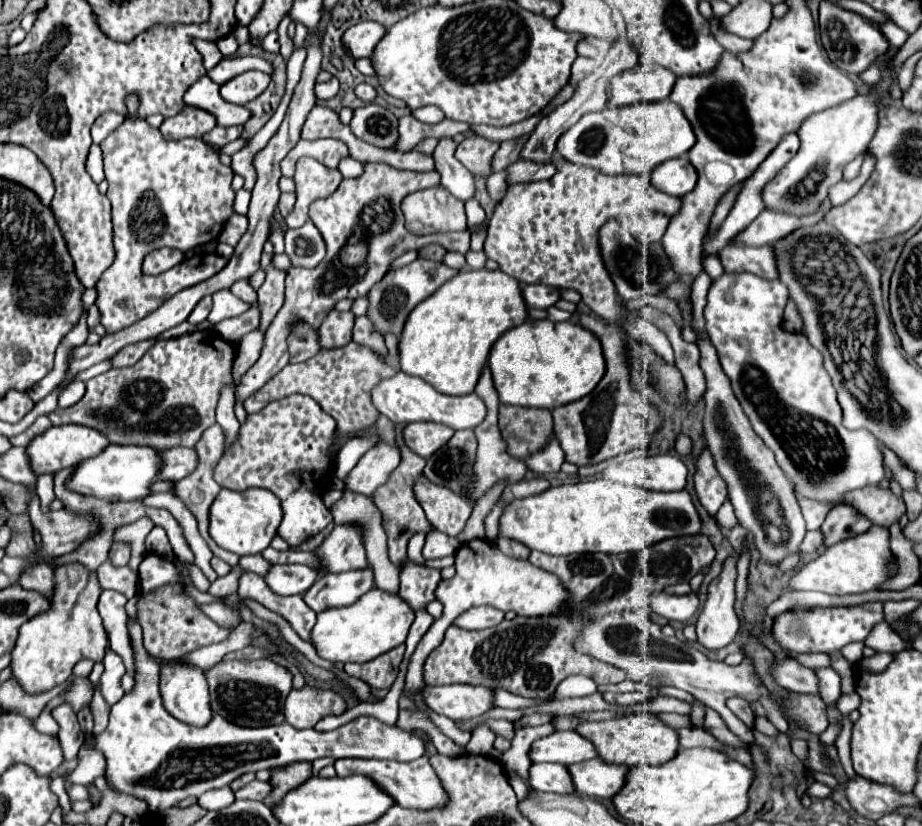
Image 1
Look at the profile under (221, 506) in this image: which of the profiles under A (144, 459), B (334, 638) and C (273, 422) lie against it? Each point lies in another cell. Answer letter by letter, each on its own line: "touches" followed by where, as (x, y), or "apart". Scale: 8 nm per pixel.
A: apart
B: apart
C: touches (266, 490)

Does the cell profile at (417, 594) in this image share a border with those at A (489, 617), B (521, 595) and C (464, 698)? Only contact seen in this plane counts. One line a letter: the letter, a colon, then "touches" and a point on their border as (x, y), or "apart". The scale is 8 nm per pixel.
A: apart
B: touches (435, 588)
C: apart

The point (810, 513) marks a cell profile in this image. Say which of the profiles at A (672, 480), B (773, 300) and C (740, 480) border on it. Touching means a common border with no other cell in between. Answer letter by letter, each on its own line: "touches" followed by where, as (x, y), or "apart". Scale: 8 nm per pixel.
A: apart
B: touches (815, 500)
C: touches (801, 513)

